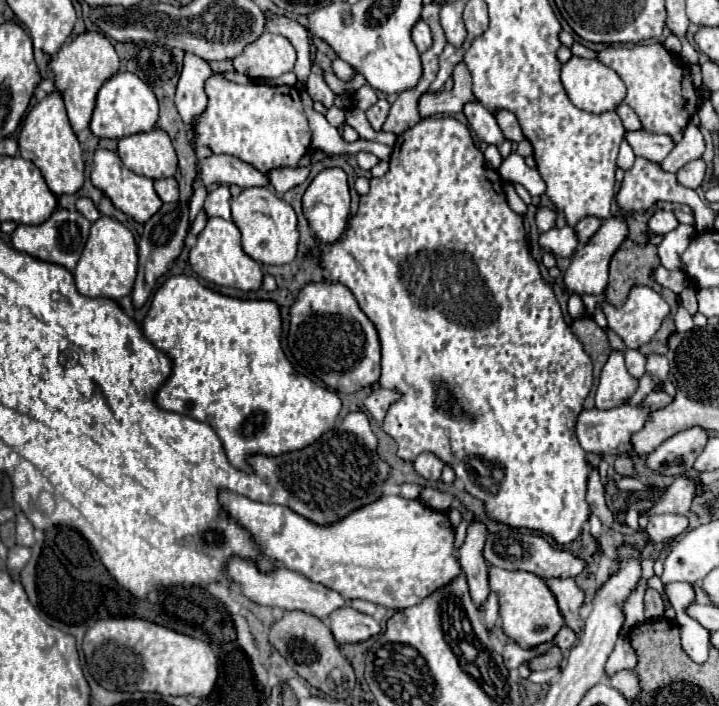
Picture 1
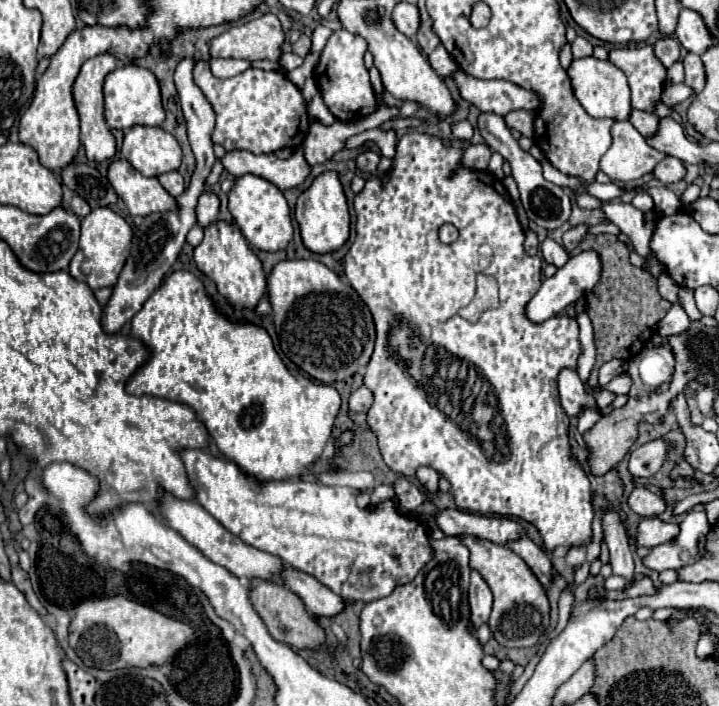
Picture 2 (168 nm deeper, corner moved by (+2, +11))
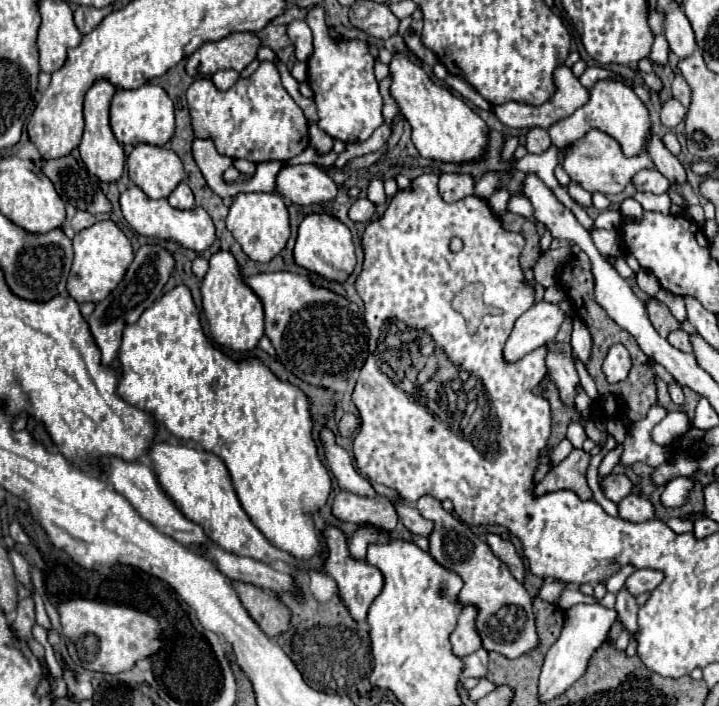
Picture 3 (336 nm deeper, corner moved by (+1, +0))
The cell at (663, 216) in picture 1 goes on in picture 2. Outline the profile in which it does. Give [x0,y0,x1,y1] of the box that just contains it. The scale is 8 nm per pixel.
[632,192,654,212]

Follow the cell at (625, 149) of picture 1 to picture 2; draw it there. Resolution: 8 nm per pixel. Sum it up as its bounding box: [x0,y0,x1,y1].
[600,121,666,183]

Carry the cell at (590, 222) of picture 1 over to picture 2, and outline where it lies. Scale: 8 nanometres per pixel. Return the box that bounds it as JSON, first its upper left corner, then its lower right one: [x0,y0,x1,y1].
[564,225,588,251]

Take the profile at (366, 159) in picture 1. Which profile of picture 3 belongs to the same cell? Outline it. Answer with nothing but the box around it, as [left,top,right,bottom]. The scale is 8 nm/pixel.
[367,178,387,204]

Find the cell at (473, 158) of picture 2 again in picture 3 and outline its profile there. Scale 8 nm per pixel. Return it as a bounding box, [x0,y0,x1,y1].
[439,174,473,202]

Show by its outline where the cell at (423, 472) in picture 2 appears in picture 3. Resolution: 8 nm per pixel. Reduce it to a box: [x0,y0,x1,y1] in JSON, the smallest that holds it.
[417,496,539,658]

